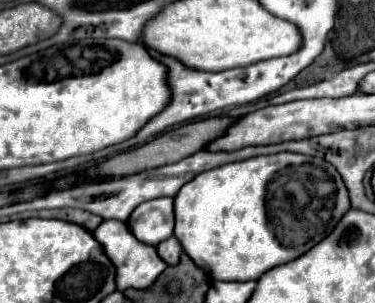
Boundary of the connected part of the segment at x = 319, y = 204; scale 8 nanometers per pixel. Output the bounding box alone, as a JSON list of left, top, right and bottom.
[174,153,348,281]

